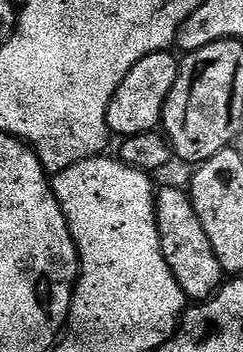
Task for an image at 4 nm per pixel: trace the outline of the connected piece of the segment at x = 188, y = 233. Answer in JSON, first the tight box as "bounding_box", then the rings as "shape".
{"bounding_box":[156,185,226,303],"shape":[[[168,185],[157,192],[156,222],[166,267],[170,267],[174,279],[178,279],[178,287],[182,287],[185,298],[192,303],[203,303],[219,293],[221,285],[225,284],[226,274],[222,263],[218,263],[218,255],[214,255],[214,247],[210,247],[210,239],[198,219],[198,211],[194,211],[187,188]]]}

